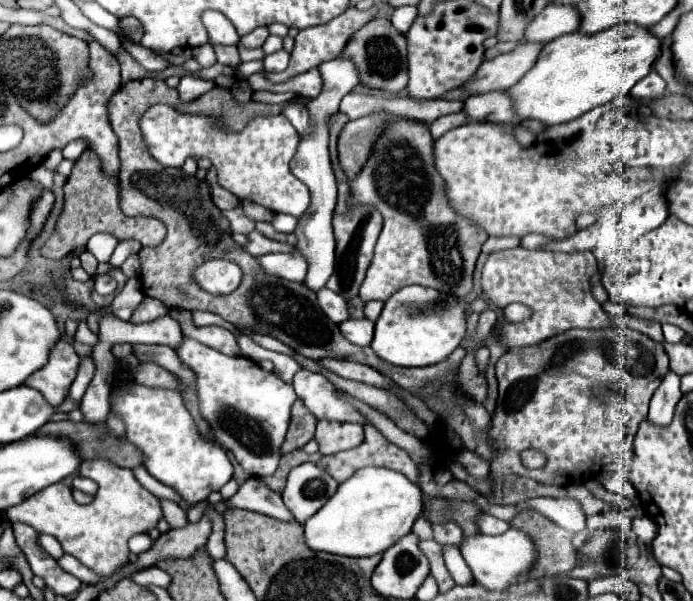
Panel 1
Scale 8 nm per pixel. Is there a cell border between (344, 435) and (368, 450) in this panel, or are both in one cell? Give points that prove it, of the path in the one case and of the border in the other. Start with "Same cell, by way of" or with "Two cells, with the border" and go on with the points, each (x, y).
Two cells, with the border (322, 456), (334, 455), (338, 452), (348, 451), (352, 448), (356, 448), (356, 446), (360, 446), (360, 444), (362, 444), (365, 438), (364, 427)

